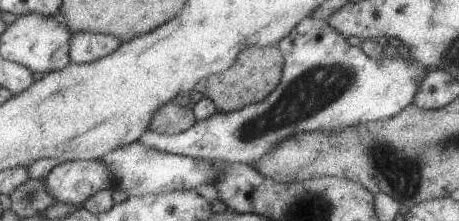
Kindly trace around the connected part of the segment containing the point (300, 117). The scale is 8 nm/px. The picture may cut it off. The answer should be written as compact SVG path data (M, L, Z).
M303 18L275 44L282 53L282 74L275 89L265 99L230 112L216 111L180 134L160 134L148 127L140 142L170 154L191 156L205 161L225 160L250 165L266 151L280 145L280 141L292 133L369 123L399 113L413 103L415 92L425 75L424 67L411 55L408 60L399 58L399 54L398 58L386 55L382 58L370 58L359 46L347 44L346 38L321 19Z

